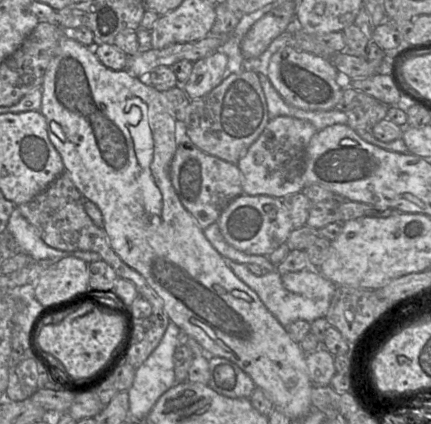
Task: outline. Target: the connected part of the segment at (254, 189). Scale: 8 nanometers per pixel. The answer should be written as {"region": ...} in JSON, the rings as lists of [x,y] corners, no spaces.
{"region":[[[290,116],[271,119],[261,135],[237,163],[243,174],[243,194],[268,195],[281,199],[302,192],[305,188],[303,172],[306,149],[317,131],[306,120]]]}

